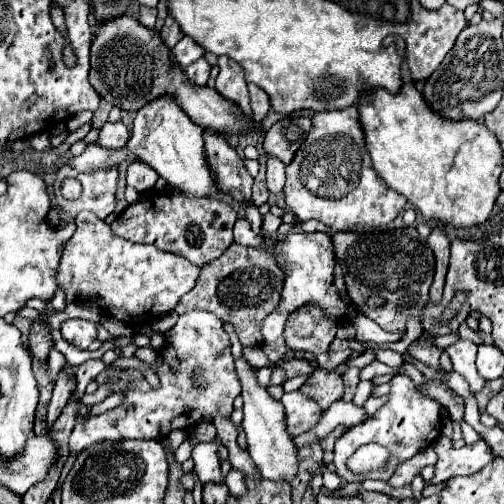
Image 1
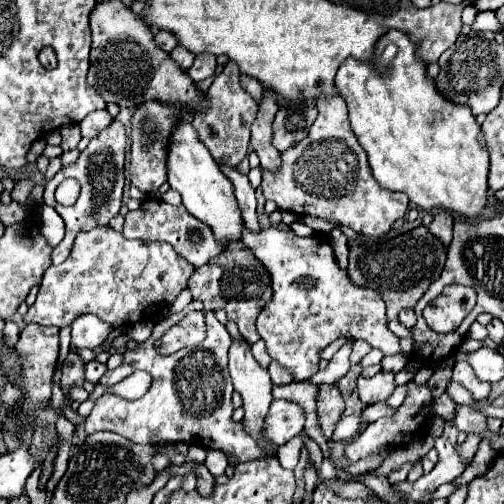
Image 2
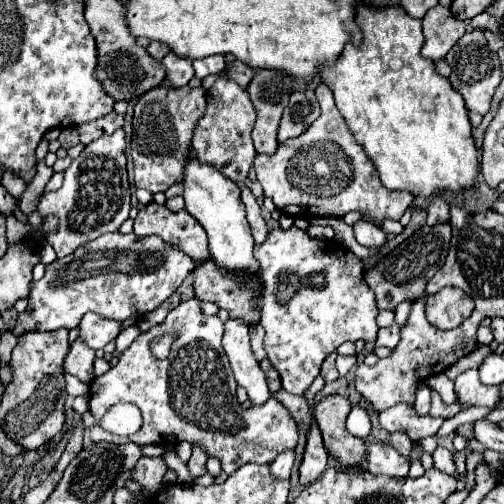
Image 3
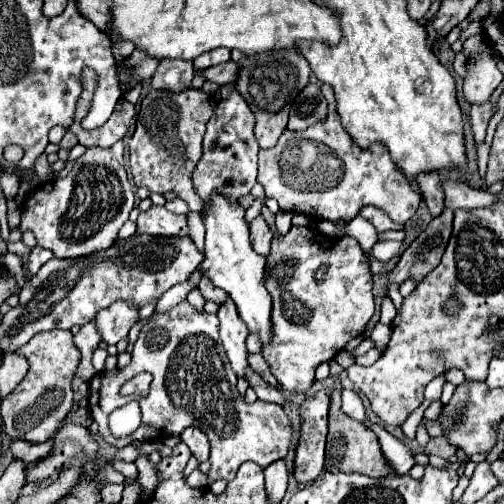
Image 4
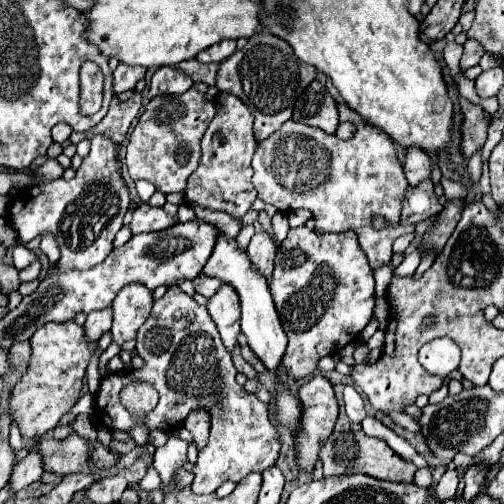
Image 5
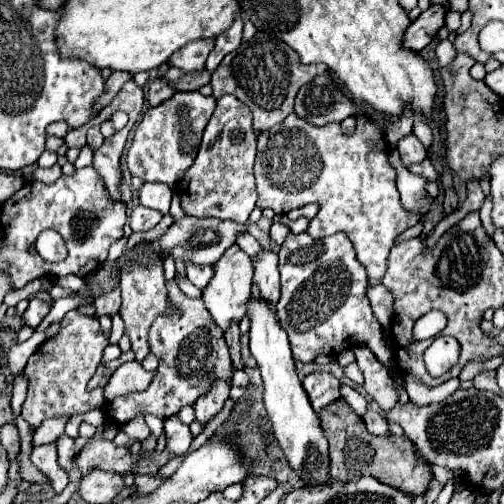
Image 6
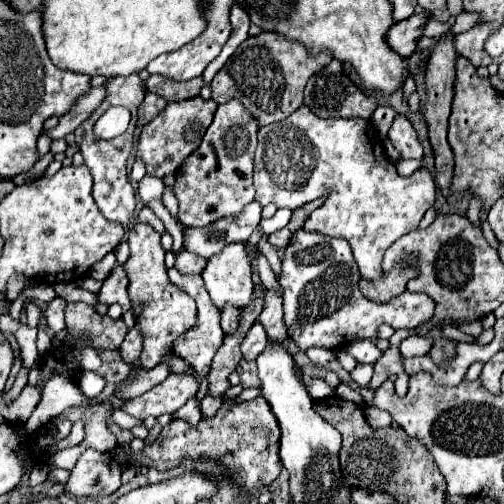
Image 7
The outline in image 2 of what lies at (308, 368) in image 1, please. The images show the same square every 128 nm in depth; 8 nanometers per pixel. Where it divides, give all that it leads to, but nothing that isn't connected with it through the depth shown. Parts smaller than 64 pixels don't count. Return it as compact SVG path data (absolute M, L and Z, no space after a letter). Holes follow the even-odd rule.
M276 362L270 364L268 372L270 372L270 378L272 378L274 384L288 384L288 382L292 382L292 374L288 374L288 370L280 368L280 364L276 364Z

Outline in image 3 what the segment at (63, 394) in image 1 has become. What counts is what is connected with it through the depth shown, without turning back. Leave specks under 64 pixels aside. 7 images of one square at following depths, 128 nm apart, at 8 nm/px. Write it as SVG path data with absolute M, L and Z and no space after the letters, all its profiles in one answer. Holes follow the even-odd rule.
M80 338L70 346L70 352L64 360L64 370L82 382L90 382L94 378L94 350L88 348Z

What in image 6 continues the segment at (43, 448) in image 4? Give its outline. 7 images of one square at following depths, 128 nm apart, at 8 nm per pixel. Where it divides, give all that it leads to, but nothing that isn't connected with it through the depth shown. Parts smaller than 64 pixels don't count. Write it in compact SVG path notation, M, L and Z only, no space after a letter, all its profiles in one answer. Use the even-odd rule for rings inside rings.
M100 436L86 440L76 454L76 466L80 468L82 476L92 468L126 474L128 470L132 470L136 460L138 458L132 458L128 448L118 448L114 442L108 442Z

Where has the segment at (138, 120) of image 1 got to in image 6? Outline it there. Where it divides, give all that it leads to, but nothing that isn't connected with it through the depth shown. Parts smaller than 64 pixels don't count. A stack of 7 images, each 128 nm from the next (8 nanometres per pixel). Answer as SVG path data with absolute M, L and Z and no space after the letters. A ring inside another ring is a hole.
M250 296L248 300L248 318L250 318L250 352L258 362L262 382L264 382L264 404L270 416L272 432L282 446L290 466L306 480L306 484L326 484L328 480L328 442L320 428L320 418L310 406L310 400L302 388L300 378L294 370L294 358L290 352L290 340L276 320L272 306L264 298Z

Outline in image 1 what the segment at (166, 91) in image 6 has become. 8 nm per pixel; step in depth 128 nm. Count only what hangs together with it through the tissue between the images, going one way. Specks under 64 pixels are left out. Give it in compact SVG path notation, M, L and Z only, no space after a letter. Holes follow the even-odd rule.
M184 36L174 48L172 48L172 54L176 58L176 62L186 68L190 62L196 62L198 58L204 56L204 48L200 44L196 44L192 38Z

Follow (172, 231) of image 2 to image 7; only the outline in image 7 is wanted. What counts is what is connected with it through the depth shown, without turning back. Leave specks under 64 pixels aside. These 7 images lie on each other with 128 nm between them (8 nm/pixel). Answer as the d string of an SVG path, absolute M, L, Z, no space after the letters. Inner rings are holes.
M144 206L140 212L138 212L138 216L136 216L136 220L140 220L140 222L144 222L144 224L150 224L156 232L164 232L164 224L162 224L162 220L148 208L148 206Z

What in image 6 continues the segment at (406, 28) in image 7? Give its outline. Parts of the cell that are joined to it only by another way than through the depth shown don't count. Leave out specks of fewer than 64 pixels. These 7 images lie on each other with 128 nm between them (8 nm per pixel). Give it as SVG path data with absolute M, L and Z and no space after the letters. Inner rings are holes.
M430 6L426 12L422 12L408 26L404 34L404 46L414 52L420 52L422 48L426 48L436 36L436 32L446 26L446 14L448 10L444 6Z

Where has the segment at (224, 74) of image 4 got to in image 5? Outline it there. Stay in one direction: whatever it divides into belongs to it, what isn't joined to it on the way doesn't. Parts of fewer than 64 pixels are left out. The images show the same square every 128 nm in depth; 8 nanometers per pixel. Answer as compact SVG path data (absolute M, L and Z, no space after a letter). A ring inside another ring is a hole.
M184 60L184 62L180 62L178 64L178 68L182 70L182 72L186 72L186 74L190 74L190 78L194 80L194 82L206 82L208 86L214 86L216 82L216 72L218 72L218 68L220 68L220 64L216 64L216 62L212 62L212 64L202 64L202 62L198 62L198 60Z

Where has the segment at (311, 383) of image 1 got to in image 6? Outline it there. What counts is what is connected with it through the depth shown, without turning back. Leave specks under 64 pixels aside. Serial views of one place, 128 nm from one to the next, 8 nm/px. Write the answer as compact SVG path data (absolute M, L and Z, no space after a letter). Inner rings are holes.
M340 398L326 408L320 416L324 434L328 436L328 450L330 450L330 476L340 482L350 482L360 476L372 476L384 484L390 484L402 492L418 496L428 490L432 480L432 470L426 462L416 460L412 442L408 438L398 436L374 436L366 430L360 416L352 412L352 408Z

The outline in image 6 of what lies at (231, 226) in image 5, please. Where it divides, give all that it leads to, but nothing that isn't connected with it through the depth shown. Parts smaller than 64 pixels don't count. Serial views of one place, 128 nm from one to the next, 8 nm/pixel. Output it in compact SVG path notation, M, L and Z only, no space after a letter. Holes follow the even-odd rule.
M244 232L244 234L240 234L240 236L236 236L236 244L248 254L248 256L254 256L254 254L258 254L260 252L260 244L248 234L248 232Z

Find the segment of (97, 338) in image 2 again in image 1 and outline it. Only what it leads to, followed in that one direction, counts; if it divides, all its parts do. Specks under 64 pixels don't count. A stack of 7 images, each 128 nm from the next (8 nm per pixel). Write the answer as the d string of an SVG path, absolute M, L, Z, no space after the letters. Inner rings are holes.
M80 318L62 322L60 332L66 342L70 342L82 350L86 350L96 340L96 324L88 322L88 320L80 320Z

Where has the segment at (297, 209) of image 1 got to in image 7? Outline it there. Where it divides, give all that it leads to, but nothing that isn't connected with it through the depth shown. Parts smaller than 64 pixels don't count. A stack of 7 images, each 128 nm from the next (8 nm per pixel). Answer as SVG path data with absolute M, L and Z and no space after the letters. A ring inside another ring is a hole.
M300 106L286 120L258 130L254 188L256 202L262 206L276 204L290 210L326 196L326 202L312 212L302 229L346 238L364 280L384 278L382 256L386 248L418 228L424 212L432 208L437 190L426 168L414 172L410 178L396 172L394 162L384 156L374 124L370 128L370 120L322 120L306 106Z

